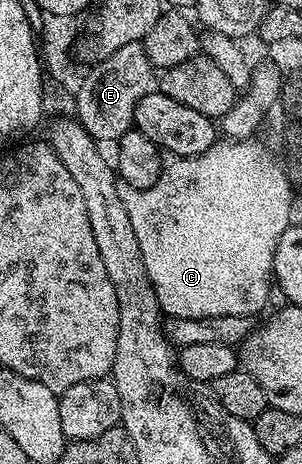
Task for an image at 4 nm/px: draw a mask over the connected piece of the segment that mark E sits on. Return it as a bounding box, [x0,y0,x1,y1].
[74,42,154,145]

